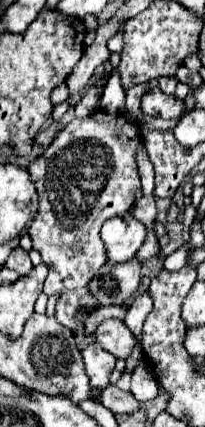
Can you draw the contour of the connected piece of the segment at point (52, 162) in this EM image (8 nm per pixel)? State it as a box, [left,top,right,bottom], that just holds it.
[27,109,143,349]

